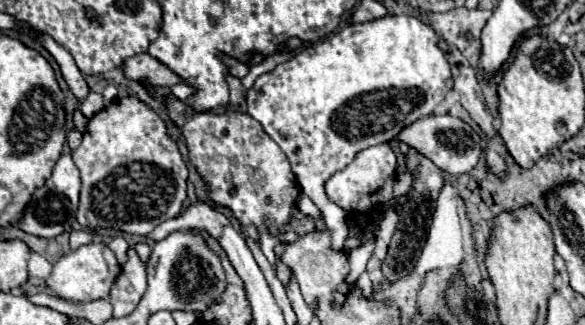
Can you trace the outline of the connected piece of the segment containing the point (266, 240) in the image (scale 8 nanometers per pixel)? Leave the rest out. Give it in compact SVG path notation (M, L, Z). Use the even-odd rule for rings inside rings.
M268 230L260 232L260 244L262 244L262 252L264 256L274 264L276 262L276 254L274 254L274 248L280 240L296 240L296 234L292 232L286 232L286 234L270 234Z

